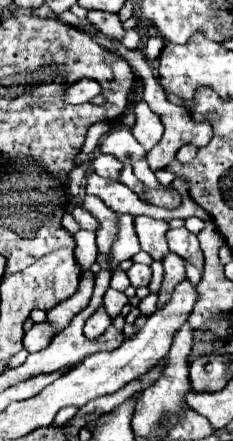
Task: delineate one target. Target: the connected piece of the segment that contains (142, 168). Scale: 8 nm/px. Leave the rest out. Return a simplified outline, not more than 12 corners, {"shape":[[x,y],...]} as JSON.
{"shape":[[146,158],[132,164],[136,178],[144,186],[162,186],[158,184],[152,168]]}

